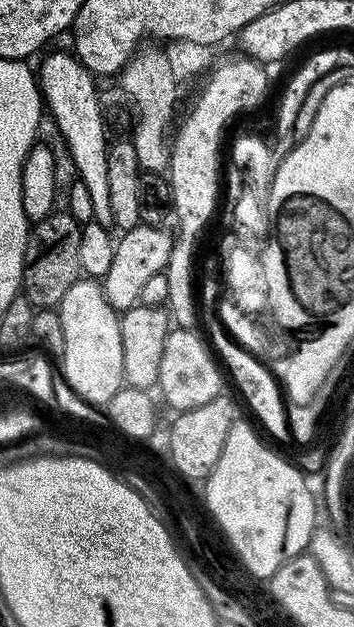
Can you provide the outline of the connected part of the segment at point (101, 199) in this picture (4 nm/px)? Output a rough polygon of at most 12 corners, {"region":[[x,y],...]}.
{"region":[[43,54],[36,78],[93,222],[114,218],[97,82],[77,55]]}

